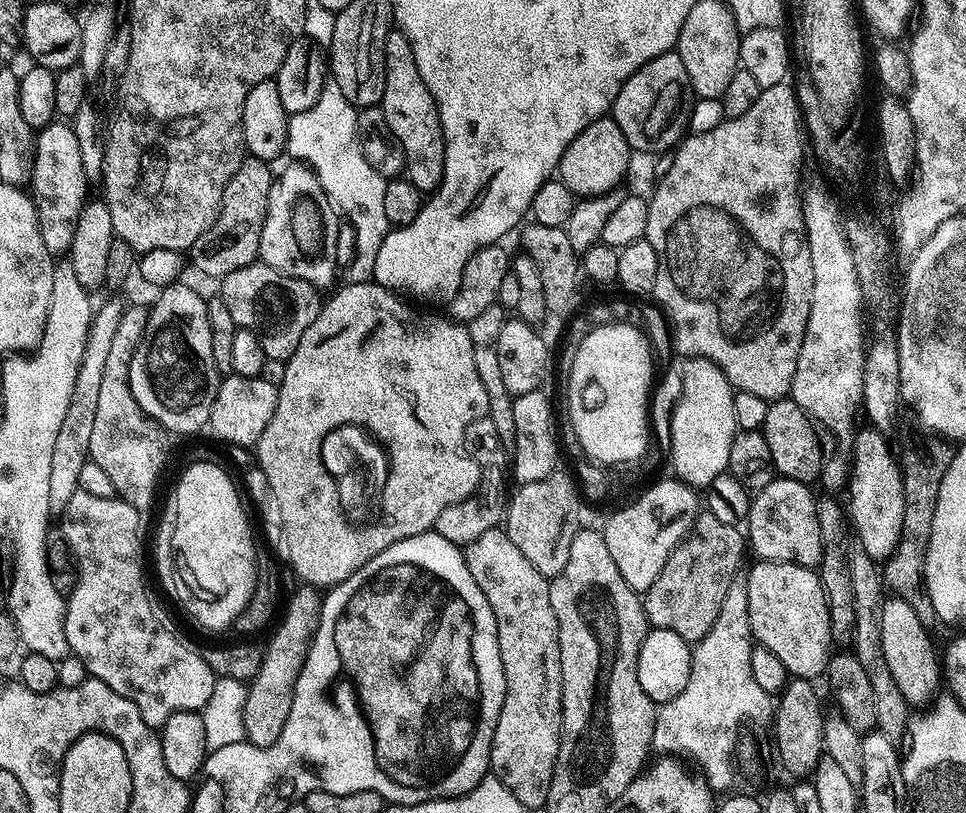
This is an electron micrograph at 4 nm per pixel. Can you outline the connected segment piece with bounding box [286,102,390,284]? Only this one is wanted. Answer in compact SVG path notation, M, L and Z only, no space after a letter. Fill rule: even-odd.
M327 102L321 103L315 108L306 110L298 116L289 116L288 118L288 147L287 155L293 161L303 162L307 167L316 173L318 182L322 190L328 196L332 207L345 221L352 223L352 232L356 235L356 257L348 264L348 269L343 269L343 279L349 284L363 284L372 280L372 271L374 270L374 258L378 258L378 246L386 238L390 230L388 219L386 218L386 209L382 203L382 198L386 198L386 180L366 162L366 158L360 149L361 137L356 136L356 124L352 120L336 120L332 113L332 108Z

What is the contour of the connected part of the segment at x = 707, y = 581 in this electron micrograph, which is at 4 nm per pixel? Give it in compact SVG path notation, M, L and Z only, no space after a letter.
M701 511L692 530L670 554L662 574L654 578L647 592L643 593L644 617L652 628L674 630L678 638L689 642L702 639L714 626L718 610L722 610L722 598L737 579L740 559L746 556L746 536L735 524L718 522L714 514Z

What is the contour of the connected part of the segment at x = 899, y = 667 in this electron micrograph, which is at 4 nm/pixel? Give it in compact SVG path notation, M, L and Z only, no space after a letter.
M899 598L888 599L885 599L878 609L882 658L890 668L890 674L894 676L894 686L898 686L902 698L909 705L922 706L933 697L942 678L938 652L932 649L932 642L928 638L929 629L918 618L914 606Z

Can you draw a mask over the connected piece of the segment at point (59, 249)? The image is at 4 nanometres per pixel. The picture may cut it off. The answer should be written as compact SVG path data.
M71 123L48 124L35 133L35 138L30 195L38 214L38 230L42 234L42 242L51 256L60 258L71 250L79 215L90 194L90 182L82 170L82 154L78 151L78 138Z

